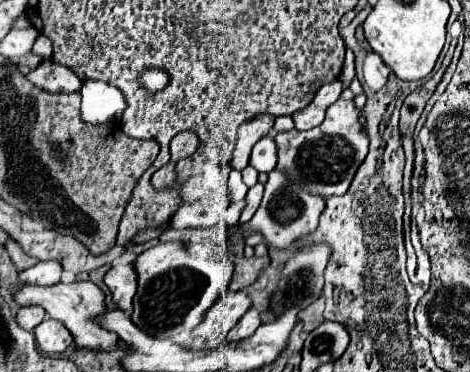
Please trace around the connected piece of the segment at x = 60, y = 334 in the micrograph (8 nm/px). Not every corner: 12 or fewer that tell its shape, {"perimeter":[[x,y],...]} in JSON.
{"perimeter":[[43,319],[33,333],[43,353],[61,353],[73,341],[67,327]]}

